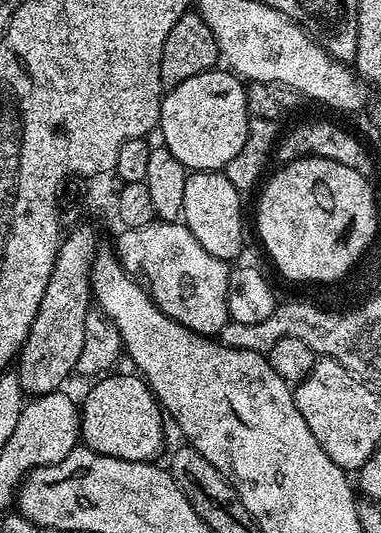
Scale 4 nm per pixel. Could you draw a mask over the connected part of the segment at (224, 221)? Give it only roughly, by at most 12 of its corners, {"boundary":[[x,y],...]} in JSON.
{"boundary":[[218,170],[188,173],[182,221],[230,263],[244,199]]}

